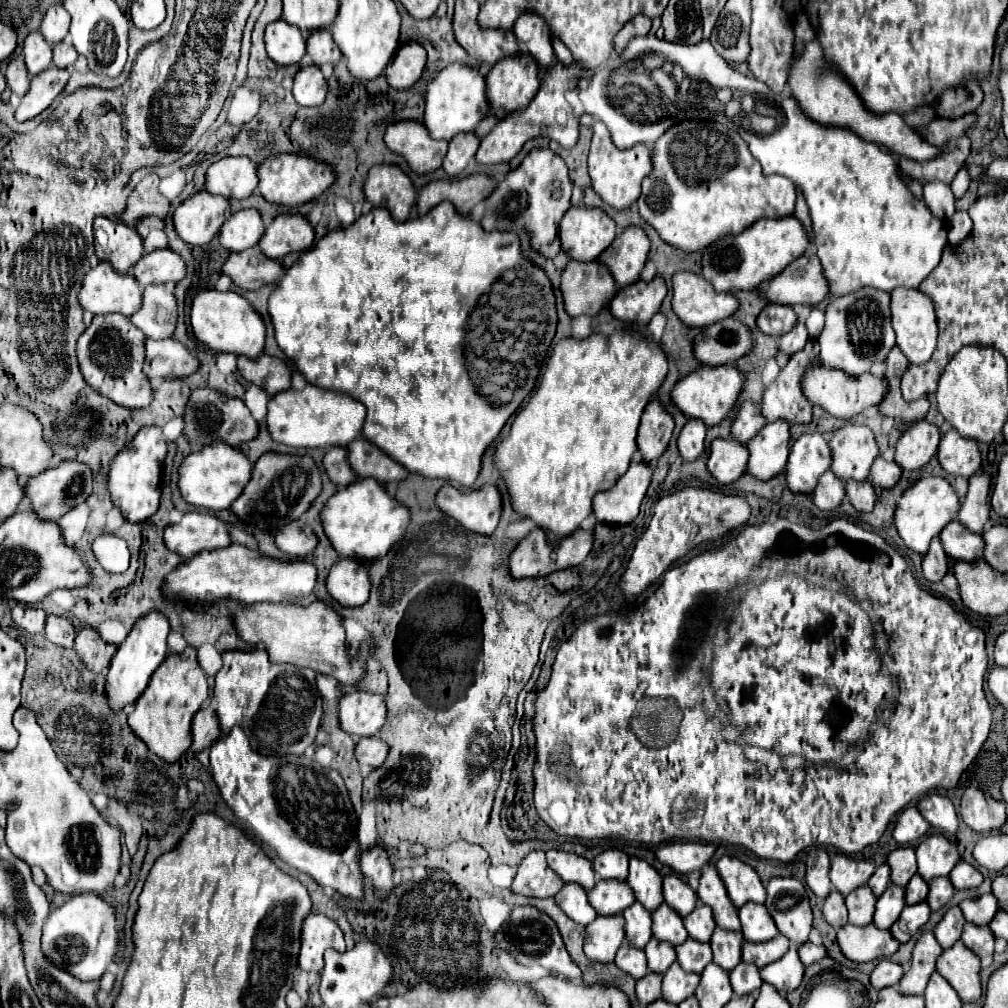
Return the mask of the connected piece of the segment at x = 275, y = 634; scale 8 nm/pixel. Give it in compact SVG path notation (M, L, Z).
M314 601L308 607L300 605L252 605L248 609L232 609L232 619L236 621L236 631L244 641L256 645L264 643L272 663L292 663L300 667L310 667L316 673L334 677L340 685L356 685L364 675L364 661L372 653L372 639L366 639L360 659L350 661L346 655L346 633L342 619L322 601Z

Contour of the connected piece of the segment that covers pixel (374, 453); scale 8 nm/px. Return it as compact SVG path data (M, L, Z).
M360 439L348 445L348 463L360 479L372 477L380 483L388 483L402 481L404 477L408 477L408 473L404 473L404 469L400 469L396 461L388 461L388 457L380 453L380 449L372 449L368 441Z

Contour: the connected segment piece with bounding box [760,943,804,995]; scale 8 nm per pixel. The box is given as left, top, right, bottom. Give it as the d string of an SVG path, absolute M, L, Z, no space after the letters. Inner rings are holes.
M790 943L788 953L780 961L760 969L762 981L772 985L780 995L794 991L804 977L804 965L800 965L800 959L796 957L796 949L798 945Z

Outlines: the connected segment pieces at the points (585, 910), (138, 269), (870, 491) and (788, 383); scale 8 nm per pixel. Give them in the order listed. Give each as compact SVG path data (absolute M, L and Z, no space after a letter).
M564 885L556 895L554 895L556 905L578 925L588 925L596 919L596 911L588 905L584 889L580 885Z
M158 249L152 253L146 253L136 265L134 265L134 279L146 287L152 283L178 283L186 275L186 265L180 255L176 255L170 249Z
M844 481L844 489L846 489L846 497L850 499L852 507L860 513L868 513L874 509L874 501L876 501L876 493L872 483L868 481Z
M809 339L806 347L802 351L798 351L796 355L792 355L788 365L780 371L780 375L764 389L764 395L762 395L762 401L760 401L760 411L762 411L762 415L768 423L778 421L778 419L784 419L788 423L804 423L804 425L810 423L812 403L804 397L804 393L800 389L800 381L802 381L808 365L818 359L818 353L820 353L820 345L818 345L817 339Z

